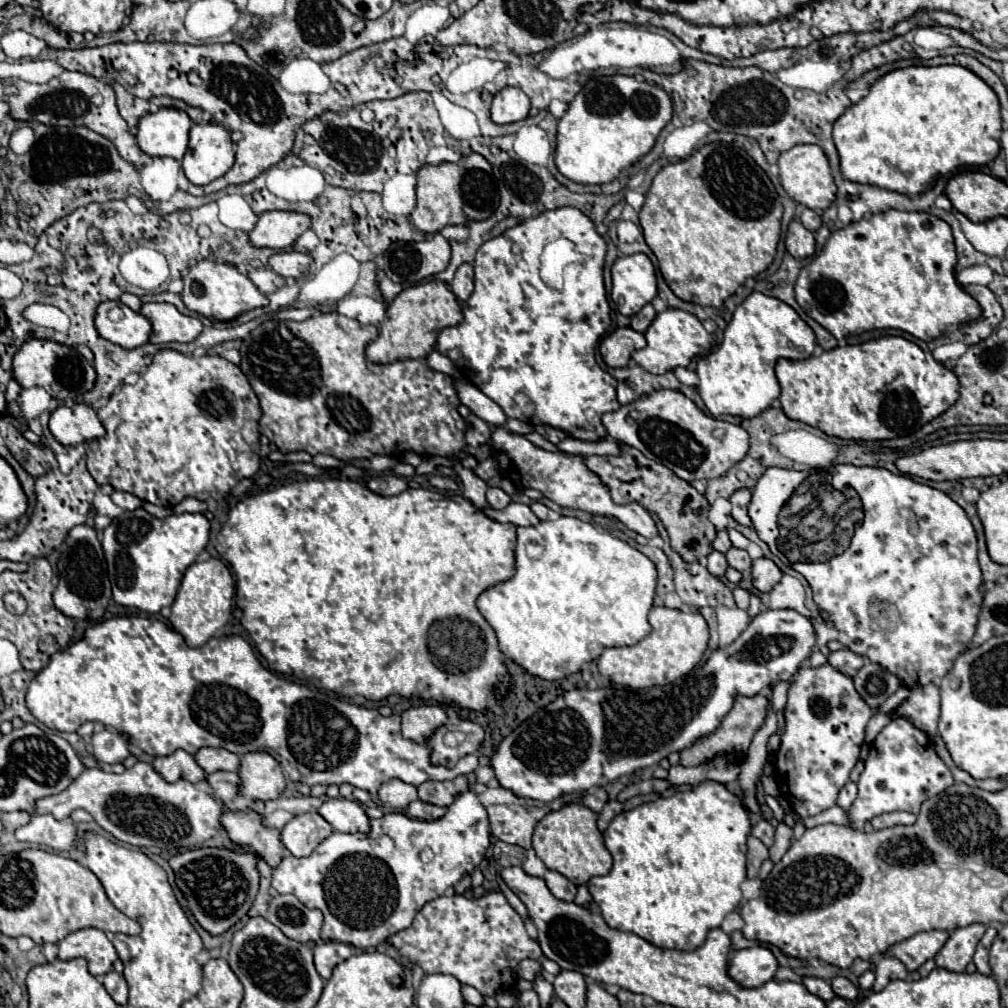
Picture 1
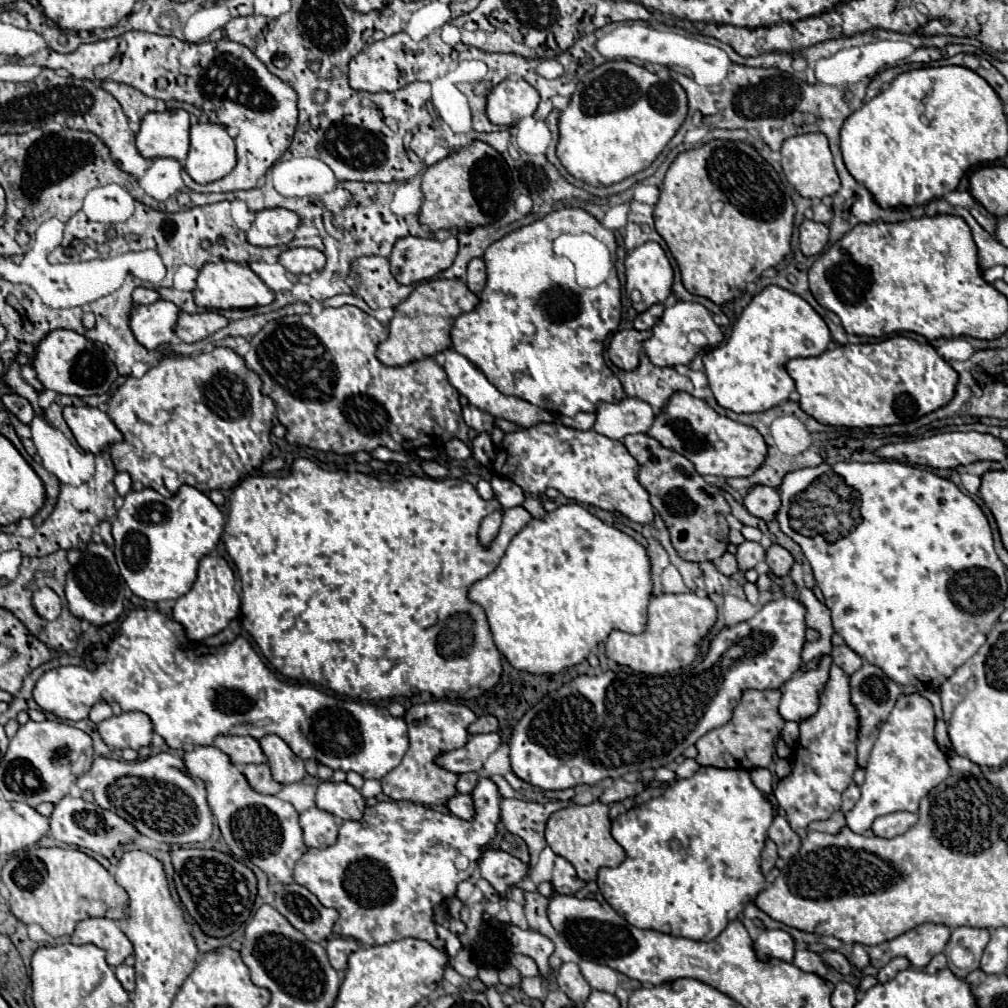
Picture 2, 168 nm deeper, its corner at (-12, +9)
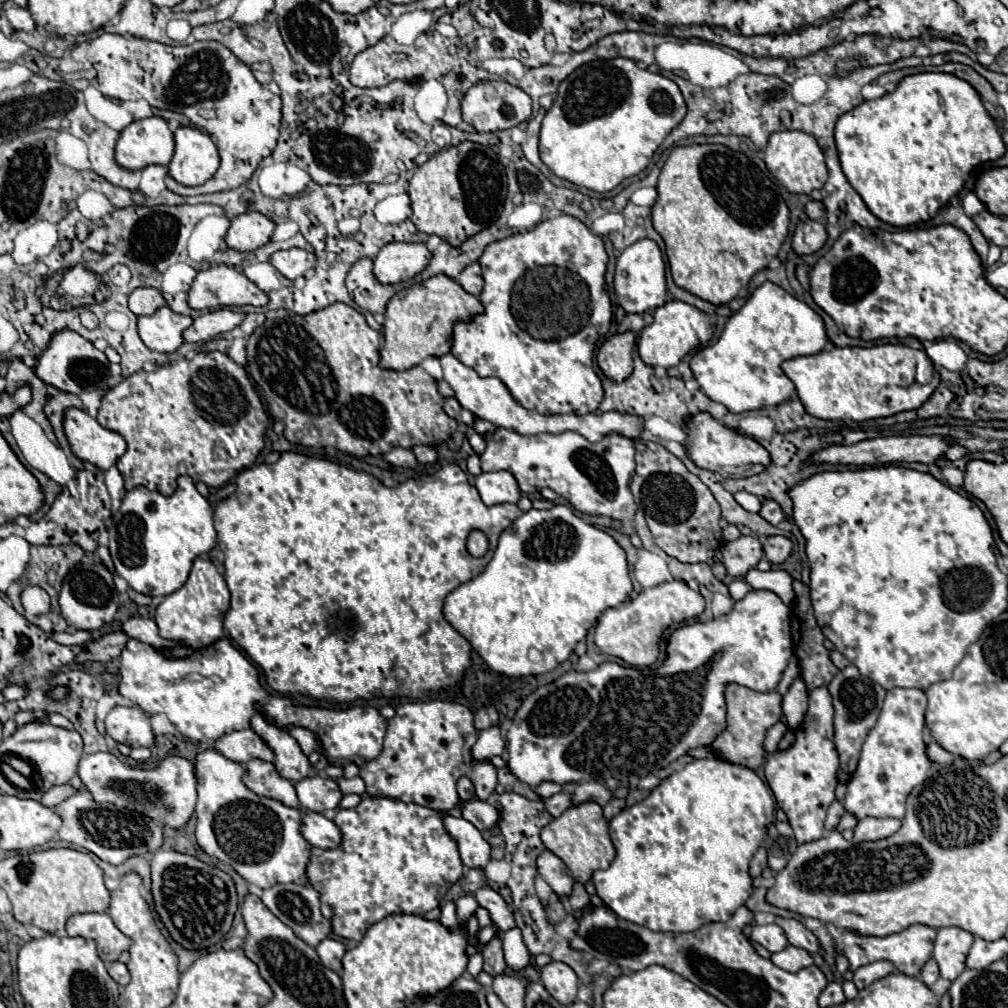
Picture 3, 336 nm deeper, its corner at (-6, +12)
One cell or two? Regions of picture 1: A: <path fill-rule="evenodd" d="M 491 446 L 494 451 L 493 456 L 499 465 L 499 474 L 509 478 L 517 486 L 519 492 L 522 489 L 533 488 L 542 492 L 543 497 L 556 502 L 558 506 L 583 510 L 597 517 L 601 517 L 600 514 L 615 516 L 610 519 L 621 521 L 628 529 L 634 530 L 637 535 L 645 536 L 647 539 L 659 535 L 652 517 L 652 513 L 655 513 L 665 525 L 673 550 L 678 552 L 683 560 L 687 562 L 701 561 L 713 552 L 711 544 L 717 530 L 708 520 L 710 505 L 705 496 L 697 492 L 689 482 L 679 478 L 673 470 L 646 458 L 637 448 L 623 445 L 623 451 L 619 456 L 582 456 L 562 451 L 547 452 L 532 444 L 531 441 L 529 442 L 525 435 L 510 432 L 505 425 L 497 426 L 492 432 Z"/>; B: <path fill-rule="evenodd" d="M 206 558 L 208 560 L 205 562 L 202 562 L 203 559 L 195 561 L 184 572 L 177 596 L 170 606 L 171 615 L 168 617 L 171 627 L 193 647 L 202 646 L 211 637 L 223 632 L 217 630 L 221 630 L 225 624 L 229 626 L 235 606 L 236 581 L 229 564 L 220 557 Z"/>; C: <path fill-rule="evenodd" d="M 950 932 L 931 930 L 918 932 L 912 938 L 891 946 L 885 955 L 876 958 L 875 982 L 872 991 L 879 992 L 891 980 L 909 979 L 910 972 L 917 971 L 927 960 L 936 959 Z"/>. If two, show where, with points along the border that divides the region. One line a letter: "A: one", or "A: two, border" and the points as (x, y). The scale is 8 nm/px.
A: two, border (582, 456), (584, 464), (605, 486), (616, 503), (635, 501), (651, 513)
B: one
C: two, border (885, 955), (896, 957), (909, 972)

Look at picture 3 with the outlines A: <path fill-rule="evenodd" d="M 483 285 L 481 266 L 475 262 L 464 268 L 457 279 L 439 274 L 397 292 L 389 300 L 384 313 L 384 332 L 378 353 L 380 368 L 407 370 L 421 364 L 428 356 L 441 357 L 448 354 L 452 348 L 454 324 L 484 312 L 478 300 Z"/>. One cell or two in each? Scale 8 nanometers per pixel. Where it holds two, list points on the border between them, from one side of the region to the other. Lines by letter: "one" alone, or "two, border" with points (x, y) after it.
A: two, border (456, 279), (463, 288), (477, 297)

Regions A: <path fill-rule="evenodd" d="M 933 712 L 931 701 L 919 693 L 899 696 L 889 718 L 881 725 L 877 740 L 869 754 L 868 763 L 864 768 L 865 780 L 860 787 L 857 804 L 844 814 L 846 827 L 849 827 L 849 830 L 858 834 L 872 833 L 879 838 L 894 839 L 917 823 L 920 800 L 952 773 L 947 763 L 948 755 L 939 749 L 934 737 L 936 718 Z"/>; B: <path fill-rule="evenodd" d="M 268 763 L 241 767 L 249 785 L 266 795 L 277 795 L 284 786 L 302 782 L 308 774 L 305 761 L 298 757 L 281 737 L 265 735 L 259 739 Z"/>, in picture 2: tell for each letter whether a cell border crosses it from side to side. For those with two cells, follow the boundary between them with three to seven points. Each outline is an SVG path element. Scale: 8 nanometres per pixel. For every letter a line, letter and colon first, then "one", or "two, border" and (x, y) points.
A: two, border (917, 814), (906, 810), (884, 814), (872, 823), (870, 832)
B: two, border (268, 763), (271, 776), (283, 786)

